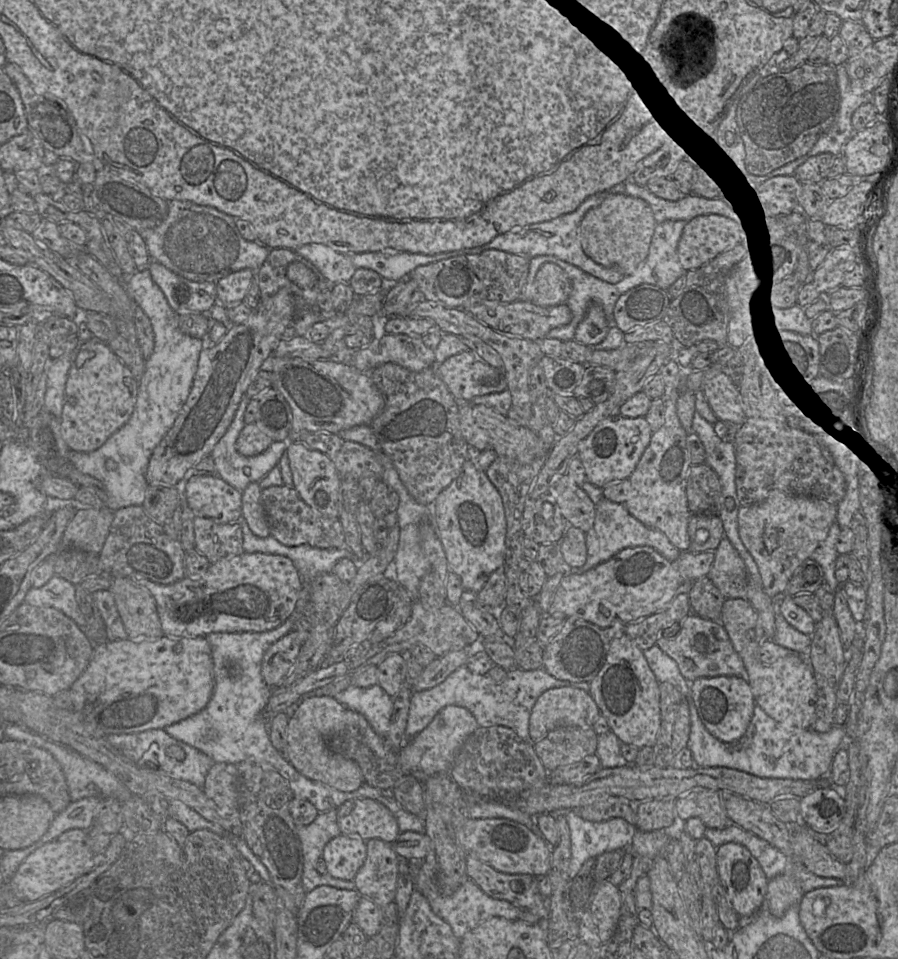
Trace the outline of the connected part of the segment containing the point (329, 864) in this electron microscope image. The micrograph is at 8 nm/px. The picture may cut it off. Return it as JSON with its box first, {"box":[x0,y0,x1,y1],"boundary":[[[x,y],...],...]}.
{"box":[321,834,367,880],"boundary":[[[340,834],[331,839],[324,847],[321,859],[325,863],[326,874],[341,880],[353,880],[367,856],[366,842],[355,836]]]}

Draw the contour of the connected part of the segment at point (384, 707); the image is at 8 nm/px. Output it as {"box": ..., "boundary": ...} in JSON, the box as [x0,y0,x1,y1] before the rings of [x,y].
{"box":[335,685,394,738],"boundary":[[[380,685],[366,688],[351,686],[338,693],[335,698],[348,709],[362,714],[372,729],[386,738],[394,702]]]}

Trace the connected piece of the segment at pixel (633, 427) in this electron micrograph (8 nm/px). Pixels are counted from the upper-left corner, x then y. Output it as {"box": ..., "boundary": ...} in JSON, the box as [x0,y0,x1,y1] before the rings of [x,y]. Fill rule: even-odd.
{"box":[577,414,652,489],"boundary":[[[612,414],[600,421],[577,447],[577,457],[583,464],[586,480],[602,489],[615,482],[629,479],[649,445],[652,433],[645,417],[629,418]]]}

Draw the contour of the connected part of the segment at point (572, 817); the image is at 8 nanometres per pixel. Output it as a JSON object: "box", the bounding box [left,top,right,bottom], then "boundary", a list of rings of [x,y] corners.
{"box":[564,810,637,879],"boundary":[[[569,810],[564,816],[570,831],[570,879],[588,858],[608,851],[630,849],[632,837],[637,830],[636,826],[622,818],[592,822],[583,819],[576,810]]]}

